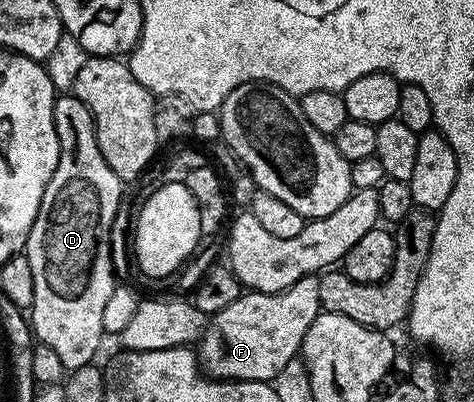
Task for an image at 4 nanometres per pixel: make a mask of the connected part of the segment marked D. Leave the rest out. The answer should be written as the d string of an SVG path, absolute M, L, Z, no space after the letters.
M67 92L64 98L63 95L56 97L53 120L55 121L57 138L59 140L59 159L57 160L57 168L45 188L45 196L41 196L41 208L37 212L37 220L33 220L33 228L29 232L25 247L29 265L33 268L33 292L35 296L35 300L29 311L29 326L33 334L35 330L36 336L39 337L38 341L44 346L53 348L53 352L57 352L57 356L61 356L61 360L66 364L68 371L73 371L82 366L92 365L96 361L95 353L98 352L99 345L105 341L101 316L105 312L105 303L108 302L109 296L113 296L117 285L115 266L111 263L111 229L114 228L115 217L119 214L119 201L123 198L125 186L124 183L119 181L119 178L113 172L113 168L109 168L109 164L105 164L105 156L101 156L101 148L97 148L97 136L95 135L93 116L82 100L75 97L74 93L71 92Z

